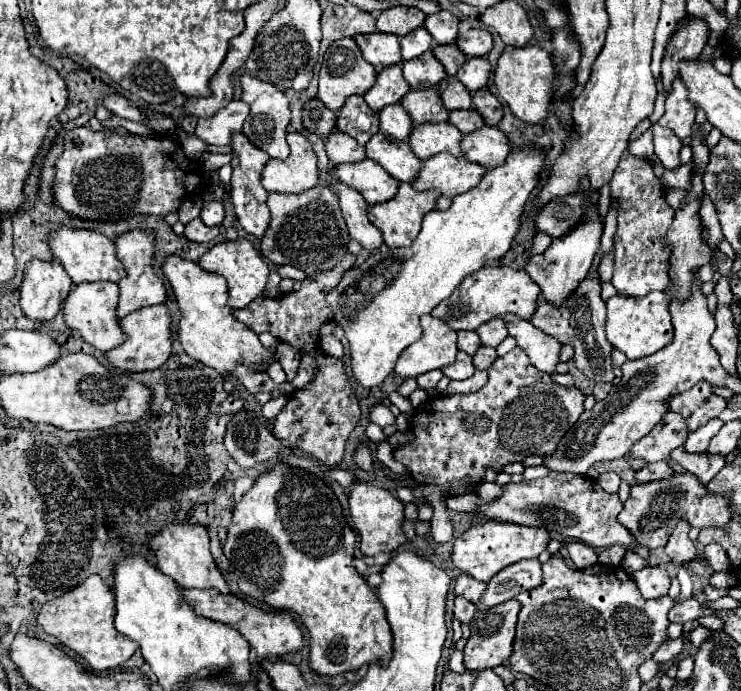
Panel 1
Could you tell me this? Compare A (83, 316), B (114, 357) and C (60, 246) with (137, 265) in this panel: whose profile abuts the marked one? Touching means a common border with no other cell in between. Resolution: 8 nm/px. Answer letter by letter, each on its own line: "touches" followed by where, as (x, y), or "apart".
A: touches (117, 301)
B: touches (140, 308)
C: touches (119, 261)

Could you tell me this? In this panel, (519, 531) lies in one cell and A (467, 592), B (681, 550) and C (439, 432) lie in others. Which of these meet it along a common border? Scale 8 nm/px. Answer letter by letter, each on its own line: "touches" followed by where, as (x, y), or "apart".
A: touches (473, 577)
B: apart
C: apart

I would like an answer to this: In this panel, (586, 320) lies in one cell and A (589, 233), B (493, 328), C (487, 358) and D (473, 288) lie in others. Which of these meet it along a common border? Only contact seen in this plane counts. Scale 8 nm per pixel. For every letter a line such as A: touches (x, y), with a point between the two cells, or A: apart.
A: touches (568, 296)
B: apart
C: apart
D: touches (535, 307)

